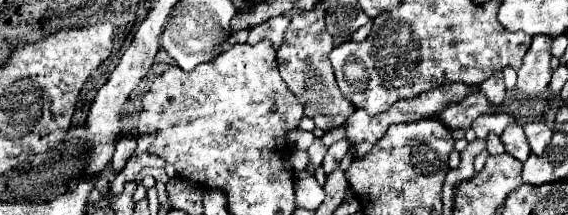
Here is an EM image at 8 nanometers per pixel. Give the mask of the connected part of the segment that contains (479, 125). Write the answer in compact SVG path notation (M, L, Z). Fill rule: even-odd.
M497 113L497 115L481 115L477 117L477 121L471 125L473 131L477 133L477 137L485 139L489 133L497 133L501 135L503 129L509 125L509 123L515 123L517 119L513 115L507 115L507 113Z

